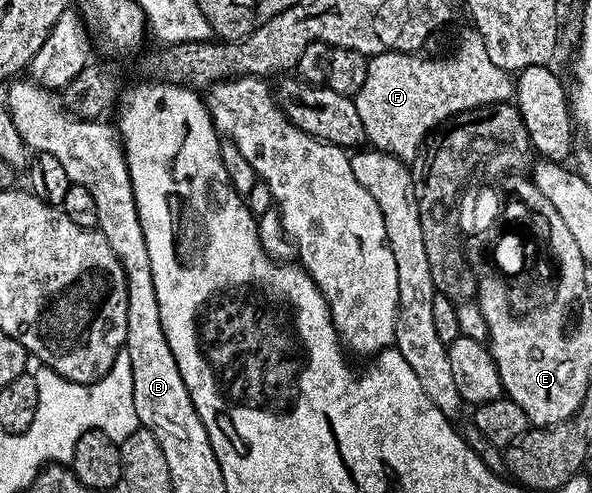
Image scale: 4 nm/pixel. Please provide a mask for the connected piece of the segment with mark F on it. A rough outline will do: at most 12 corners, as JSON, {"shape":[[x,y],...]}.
{"shape":[[479,30],[445,58],[381,53],[355,107],[368,143],[414,161],[437,124],[510,101]]}

